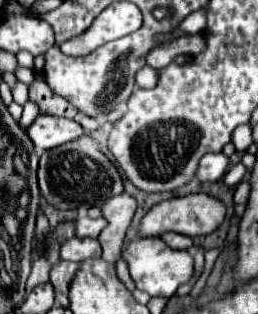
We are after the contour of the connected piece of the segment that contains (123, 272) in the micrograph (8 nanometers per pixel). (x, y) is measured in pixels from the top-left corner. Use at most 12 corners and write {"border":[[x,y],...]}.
{"border":[[122,256],[115,268],[118,278],[130,291],[135,290],[128,265]]}

